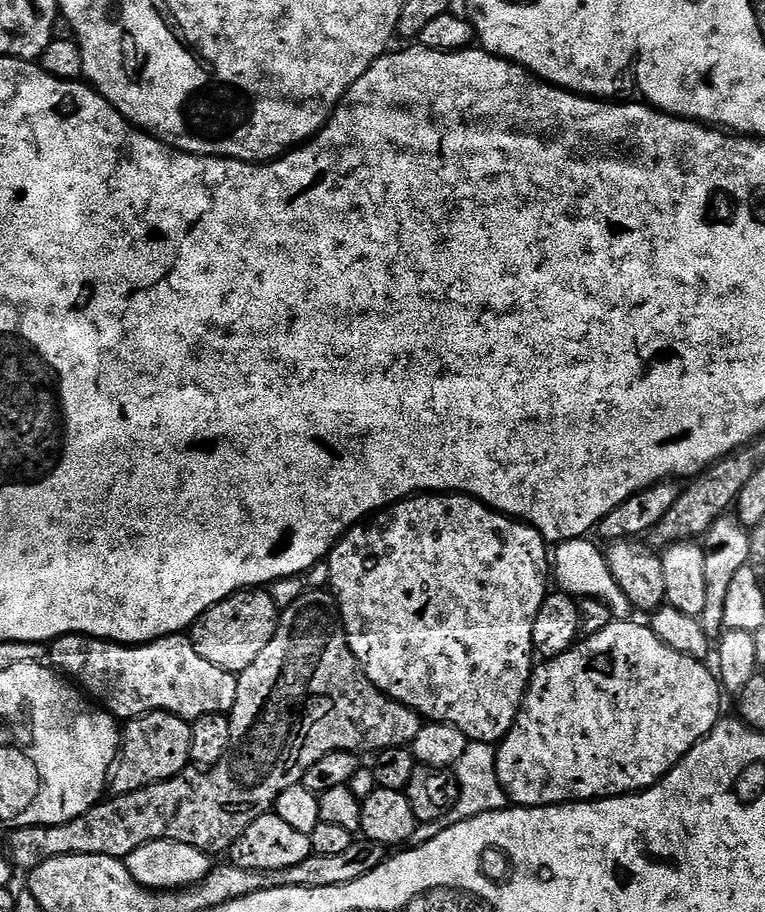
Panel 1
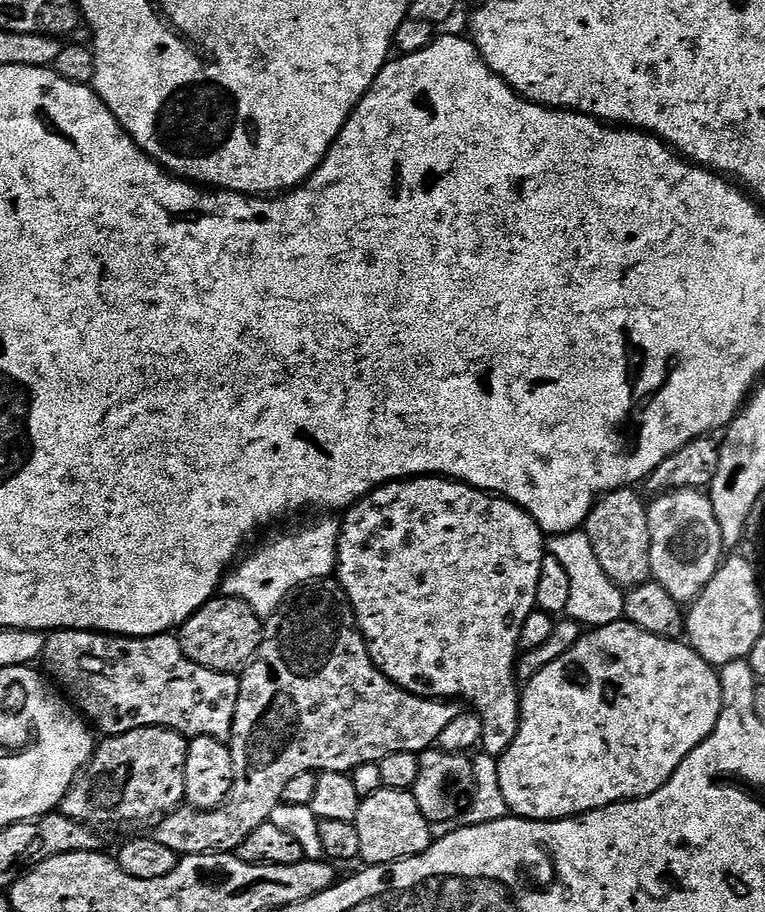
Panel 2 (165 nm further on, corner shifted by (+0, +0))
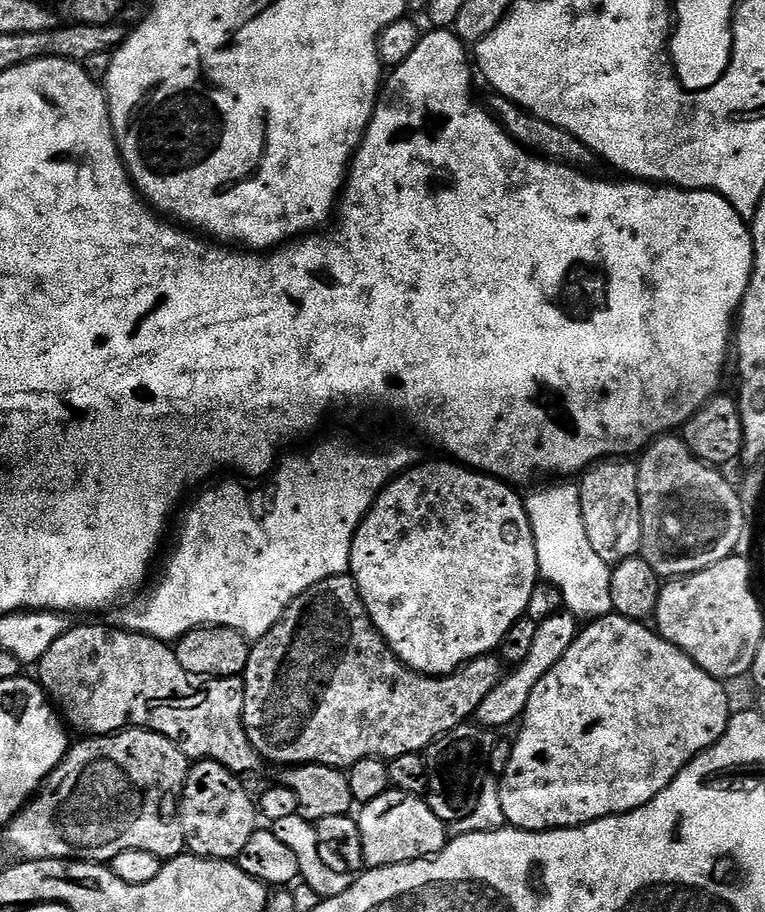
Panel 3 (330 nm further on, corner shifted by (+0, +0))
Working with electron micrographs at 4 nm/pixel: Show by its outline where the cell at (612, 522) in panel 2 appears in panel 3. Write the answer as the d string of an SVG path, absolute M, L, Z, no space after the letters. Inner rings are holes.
M609 458L592 465L579 477L578 487L582 502L582 522L586 525L586 538L590 538L590 546L610 566L624 560L640 556L642 546L642 506L638 498L638 470L636 464L628 458Z

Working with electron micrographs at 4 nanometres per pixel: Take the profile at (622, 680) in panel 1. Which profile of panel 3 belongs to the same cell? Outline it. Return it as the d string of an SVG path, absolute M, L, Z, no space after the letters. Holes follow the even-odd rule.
M609 614L585 623L579 629L566 654L544 675L542 682L534 686L534 694L530 694L530 702L519 721L520 733L512 740L510 762L503 776L499 777L502 794L502 814L511 827L521 828L527 832L550 832L553 828L580 828L592 820L601 820L607 816L621 816L627 812L646 806L679 774L694 757L699 756L710 746L714 746L726 730L730 719L728 712L728 692L721 681L716 680L706 670L698 667L694 661L678 646L662 639L659 632L647 623L631 620L625 616Z

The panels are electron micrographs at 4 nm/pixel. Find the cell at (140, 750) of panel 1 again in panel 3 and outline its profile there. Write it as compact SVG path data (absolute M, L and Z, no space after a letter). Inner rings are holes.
M129 728L122 732L114 732L110 736L94 736L81 740L84 740L81 744L73 743L69 747L68 753L64 755L60 765L40 785L39 792L20 809L14 819L8 821L3 829L5 842L20 855L17 857L24 860L70 860L107 865L118 854L122 854L122 850L146 850L146 854L154 854L161 862L173 860L174 857L181 855L185 851L185 847L180 825L180 791L184 789L190 761L187 756L182 754L182 750L178 750L176 743L162 734L148 731L147 728Z

